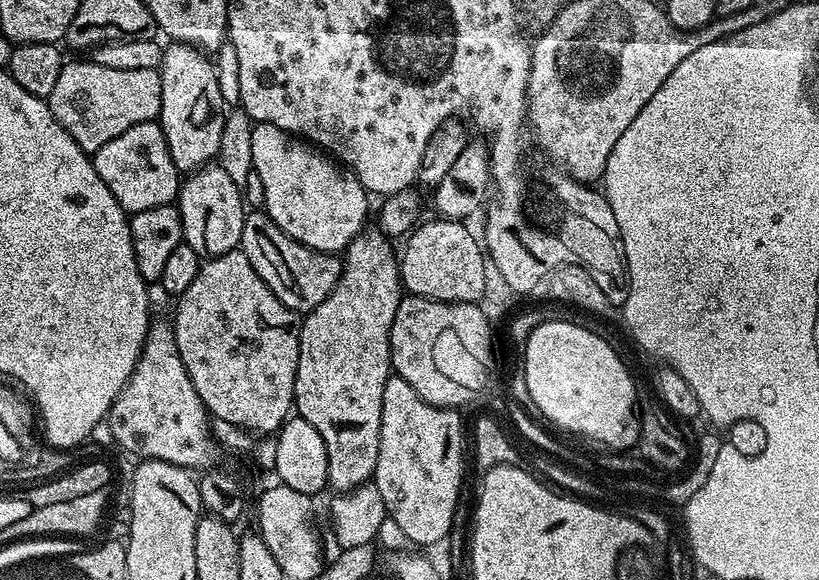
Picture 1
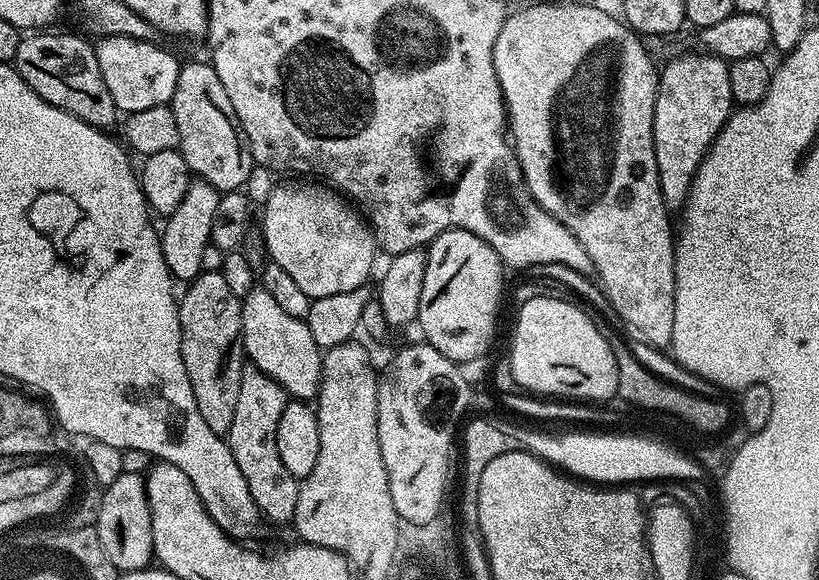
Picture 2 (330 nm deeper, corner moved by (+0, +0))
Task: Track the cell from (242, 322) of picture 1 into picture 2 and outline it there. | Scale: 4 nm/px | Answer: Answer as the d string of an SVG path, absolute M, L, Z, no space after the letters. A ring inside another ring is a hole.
M255 370L241 372L242 390L238 390L238 406L234 406L234 422L230 422L227 434L228 449L250 486L250 498L260 508L260 515L265 521L273 520L276 524L287 525L294 518L294 506L298 502L300 481L295 480L282 466L278 458L278 418L289 402L284 388L278 386L266 374Z

